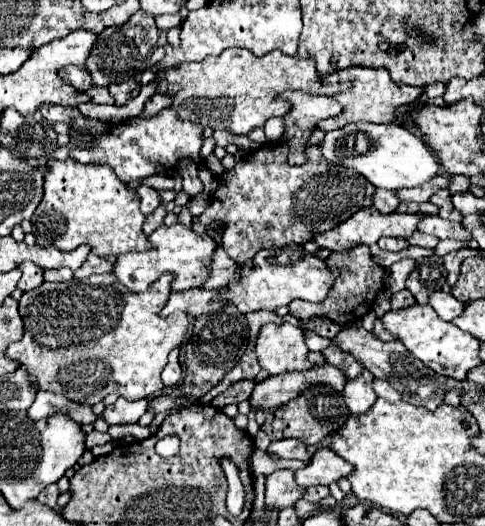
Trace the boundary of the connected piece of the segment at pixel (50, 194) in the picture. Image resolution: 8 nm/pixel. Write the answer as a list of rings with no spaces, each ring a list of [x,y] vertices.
[[[52,160],[46,170],[44,198],[30,222],[38,246],[54,244],[62,252],[70,252],[80,244],[88,244],[96,256],[146,252],[152,248],[142,232],[144,214],[140,212],[136,190],[122,184],[114,170],[104,164]]]

